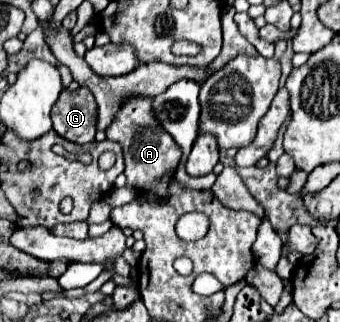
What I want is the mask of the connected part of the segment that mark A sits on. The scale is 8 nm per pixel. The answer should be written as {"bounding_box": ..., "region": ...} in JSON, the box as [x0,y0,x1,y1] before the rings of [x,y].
{"bounding_box":[106,97,182,191],"region":[[[146,97],[128,99],[128,103],[124,103],[124,107],[120,109],[116,119],[112,121],[112,127],[108,127],[108,133],[106,133],[108,139],[122,145],[124,163],[126,163],[124,175],[128,177],[128,187],[138,191],[148,191],[148,187],[152,187],[156,179],[162,179],[164,175],[168,175],[168,171],[174,171],[182,155],[180,147],[154,119],[150,101],[152,99],[146,99]]]}

